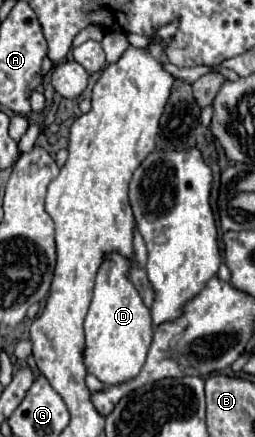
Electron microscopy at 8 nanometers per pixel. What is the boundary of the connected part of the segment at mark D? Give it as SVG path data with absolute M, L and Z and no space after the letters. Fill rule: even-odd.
M116 253L102 263L96 275L94 299L84 321L86 331L84 361L88 373L96 375L106 387L114 387L134 379L140 373L152 343L150 309L142 303L138 291L128 281L128 269L130 261Z

